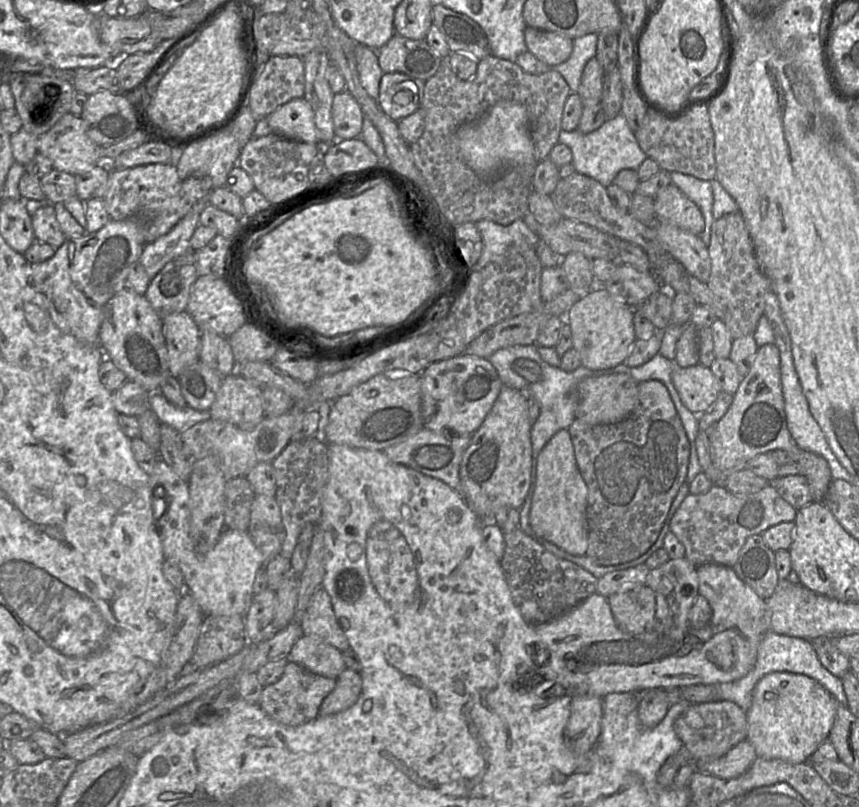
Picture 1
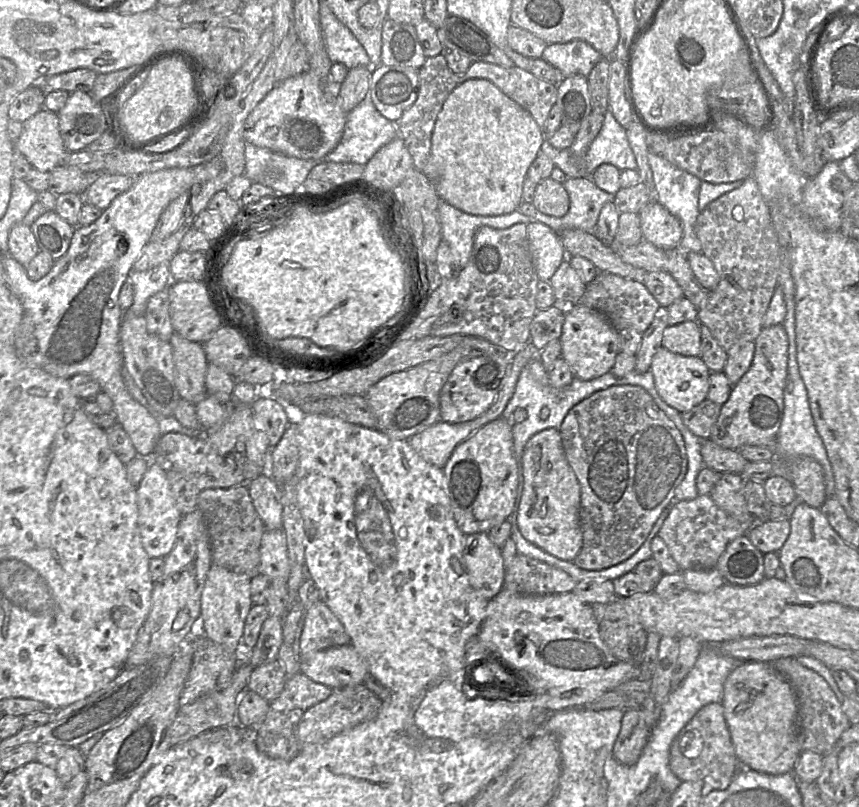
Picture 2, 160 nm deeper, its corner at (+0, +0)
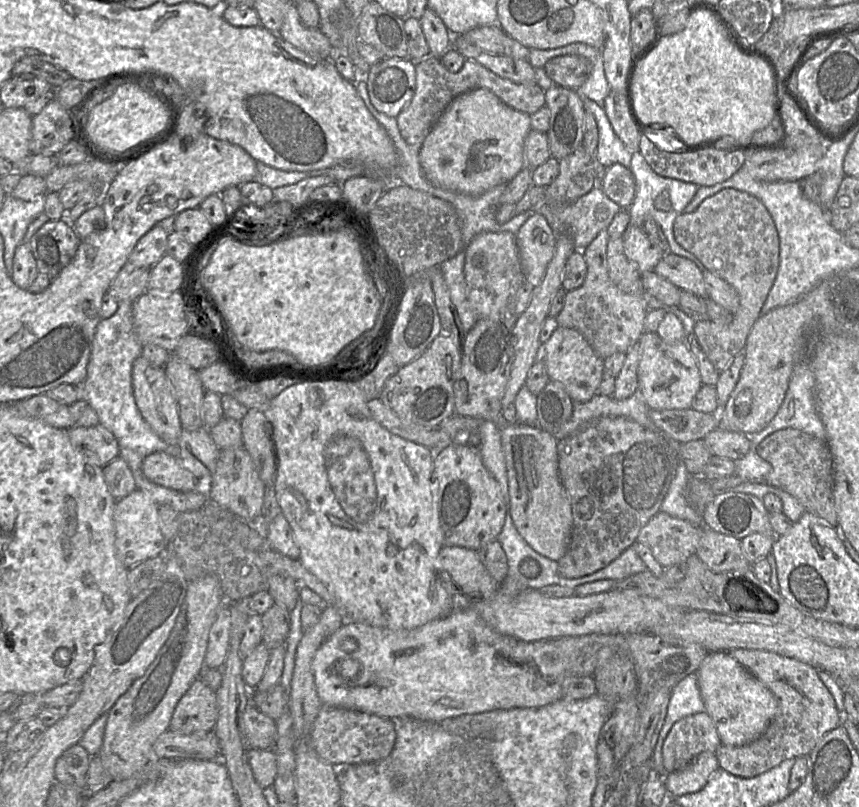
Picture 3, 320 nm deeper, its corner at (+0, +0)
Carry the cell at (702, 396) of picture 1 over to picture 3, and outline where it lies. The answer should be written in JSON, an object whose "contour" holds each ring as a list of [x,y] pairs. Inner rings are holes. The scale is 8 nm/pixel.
{"contour":[[[643,332],[638,340],[640,360],[637,369],[638,389],[650,409],[688,409],[702,386],[700,373],[685,342],[668,344],[657,332]]]}

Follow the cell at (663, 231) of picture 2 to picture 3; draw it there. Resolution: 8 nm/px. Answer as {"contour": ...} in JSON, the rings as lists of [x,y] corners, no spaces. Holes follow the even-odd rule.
{"contour":[[[629,225],[622,239],[626,256],[637,264],[640,273],[654,271],[667,255],[649,239],[641,226]]]}

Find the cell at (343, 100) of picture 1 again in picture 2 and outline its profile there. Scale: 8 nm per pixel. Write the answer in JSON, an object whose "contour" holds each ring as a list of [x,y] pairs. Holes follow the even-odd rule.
{"contour":[[[355,67],[348,70],[345,80],[338,86],[342,109],[349,113],[367,96],[371,82],[371,67]]]}

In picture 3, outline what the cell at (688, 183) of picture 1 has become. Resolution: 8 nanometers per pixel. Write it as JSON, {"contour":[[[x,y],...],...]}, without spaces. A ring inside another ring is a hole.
{"contour":[[[640,151],[633,153],[630,170],[635,178],[635,198],[628,208],[630,225],[643,225],[645,218],[651,217],[660,226],[665,235],[670,252],[685,257],[692,262],[701,261],[692,253],[685,250],[675,239],[674,223],[676,218],[684,212],[685,207],[691,202],[700,186],[678,179],[665,178],[655,173],[649,166]]]}

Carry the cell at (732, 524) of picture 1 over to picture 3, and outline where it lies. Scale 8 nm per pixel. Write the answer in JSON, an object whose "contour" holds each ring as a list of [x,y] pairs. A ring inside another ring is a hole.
{"contour":[[[659,511],[640,530],[636,542],[647,546],[655,560],[668,568],[695,555],[701,528]]]}

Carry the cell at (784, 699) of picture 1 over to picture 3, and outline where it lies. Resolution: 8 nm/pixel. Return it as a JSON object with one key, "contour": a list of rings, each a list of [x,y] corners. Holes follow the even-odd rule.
{"contour":[[[709,652],[695,672],[705,705],[721,744],[742,746],[758,738],[777,710],[773,693],[729,652]]]}

